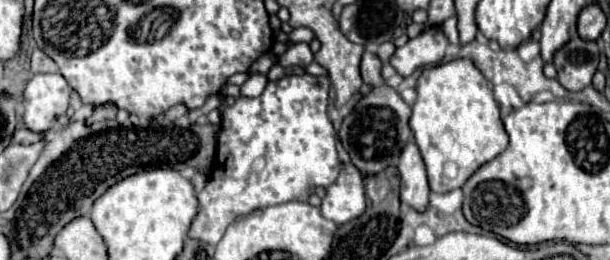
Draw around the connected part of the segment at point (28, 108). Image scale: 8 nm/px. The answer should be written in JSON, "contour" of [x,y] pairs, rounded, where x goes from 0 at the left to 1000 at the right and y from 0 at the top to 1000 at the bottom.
{"contour":[[[98,281],[56,288],[46,312],[36,381],[36,458],[43,488],[56,512],[72,512],[85,496],[92,481],[92,458],[108,435],[115,358],[118,335]]]}

